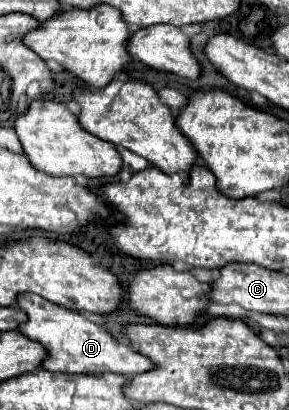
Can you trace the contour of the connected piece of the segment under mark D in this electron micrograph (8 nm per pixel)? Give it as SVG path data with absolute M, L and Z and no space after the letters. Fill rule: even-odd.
M33 293L17 295L17 307L23 313L27 313L27 321L19 325L19 331L43 345L47 355L41 361L41 367L47 371L53 373L55 371L59 373L107 373L109 371L109 373L119 373L129 377L141 371L149 371L149 367L153 367L149 359L139 355L129 345L119 343L101 325L95 325L93 321L85 319L77 311L55 305Z

